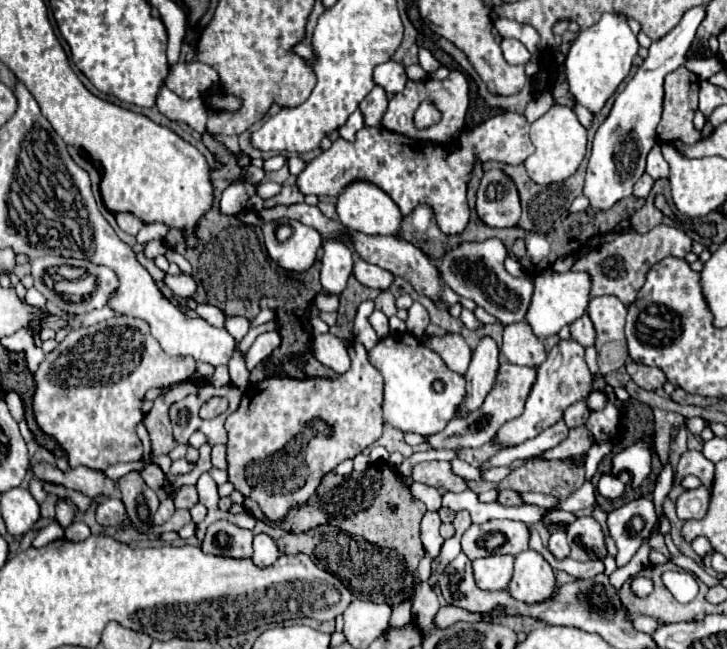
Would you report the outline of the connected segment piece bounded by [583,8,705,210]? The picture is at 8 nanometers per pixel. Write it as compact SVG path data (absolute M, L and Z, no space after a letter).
M691 8L667 36L659 38L657 42L651 42L649 56L639 66L637 74L627 84L627 88L617 96L611 114L599 126L593 138L593 152L589 158L583 188L583 194L589 198L593 210L609 210L615 202L633 194L631 190L633 184L645 172L645 156L649 148L657 142L655 128L659 124L663 106L663 78L665 74L685 64L685 52L691 46L695 30L703 16L705 16L703 8Z

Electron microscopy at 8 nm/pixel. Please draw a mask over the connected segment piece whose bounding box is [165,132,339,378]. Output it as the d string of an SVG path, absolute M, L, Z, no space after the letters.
M203 134L203 144L209 148L211 154L215 154L215 162L219 166L211 168L211 182L213 182L213 206L209 212L205 212L197 222L197 238L199 244L193 248L183 248L183 230L171 230L165 236L165 244L185 256L189 264L193 266L193 278L197 282L197 296L193 298L197 304L213 304L219 310L223 310L225 316L245 316L255 318L263 308L269 308L275 312L277 324L279 324L279 336L281 346L275 348L265 358L265 370L269 376L289 376L285 370L277 370L289 358L295 358L299 368L309 378L339 378L339 374L327 366L323 366L311 352L311 328L309 328L309 308L315 300L315 294L321 290L319 282L319 270L321 264L315 262L307 272L285 272L279 268L265 252L263 244L257 238L257 228L247 226L239 222L235 216L223 216L219 214L219 198L221 192L239 176L239 164L235 154L219 140L213 138L213 134Z

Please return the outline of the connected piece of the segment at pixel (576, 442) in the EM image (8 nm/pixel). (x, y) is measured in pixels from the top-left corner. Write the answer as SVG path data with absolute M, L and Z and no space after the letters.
M581 426L581 428L571 428L569 436L555 448L543 452L543 458L567 458L567 456L575 456L575 454L583 454L591 448L593 444L593 436L591 432Z

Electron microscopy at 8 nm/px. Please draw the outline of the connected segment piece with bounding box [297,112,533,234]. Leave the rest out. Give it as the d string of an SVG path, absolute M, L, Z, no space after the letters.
M515 112L499 114L473 130L463 130L453 144L445 146L435 142L417 144L405 136L385 130L383 126L365 126L357 132L355 142L339 138L327 152L311 160L299 174L297 188L303 194L337 196L341 194L341 190L345 190L345 186L349 186L349 182L371 182L391 196L403 216L409 216L415 206L427 202L435 212L435 220L441 232L459 234L469 222L465 192L475 164L503 162L519 166L529 154L533 154L533 144L529 140L529 122L523 114Z

